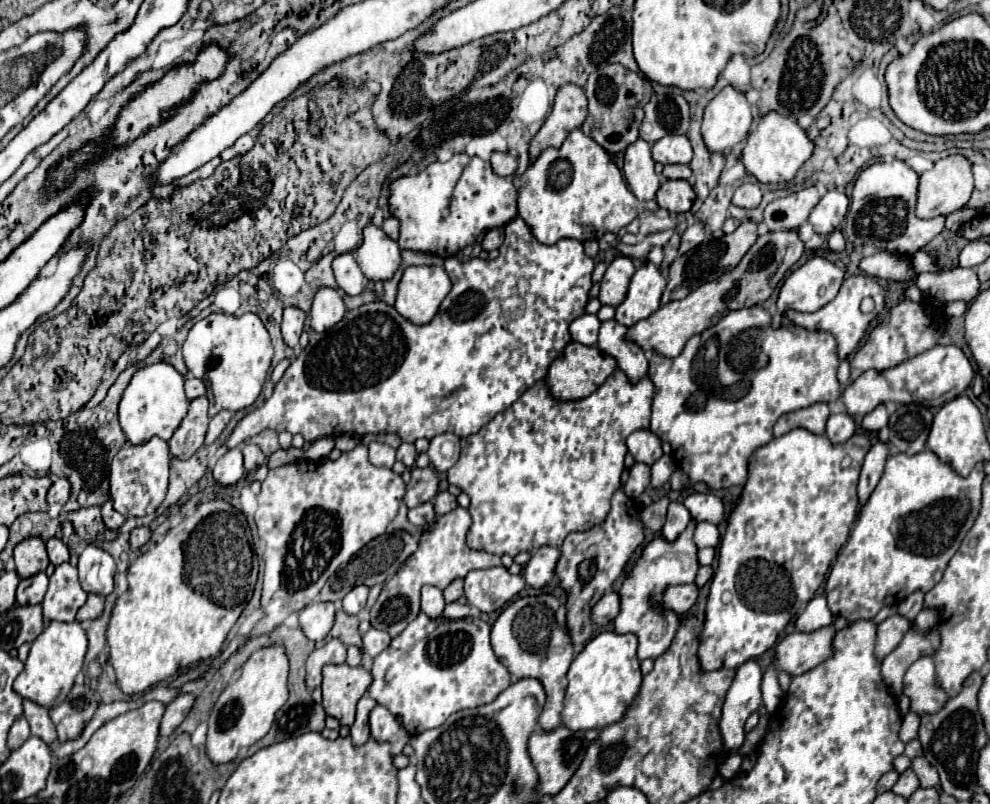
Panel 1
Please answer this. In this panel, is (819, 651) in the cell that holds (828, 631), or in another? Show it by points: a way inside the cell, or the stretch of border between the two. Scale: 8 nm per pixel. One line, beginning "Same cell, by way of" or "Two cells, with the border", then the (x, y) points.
Same cell, by way of (821, 641)

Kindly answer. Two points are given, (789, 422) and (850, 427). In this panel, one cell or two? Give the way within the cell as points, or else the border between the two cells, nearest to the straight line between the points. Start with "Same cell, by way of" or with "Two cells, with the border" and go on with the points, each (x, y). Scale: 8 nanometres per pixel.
Two cells, with the border (825, 434), (828, 418), (831, 416), (831, 413), (833, 411)

